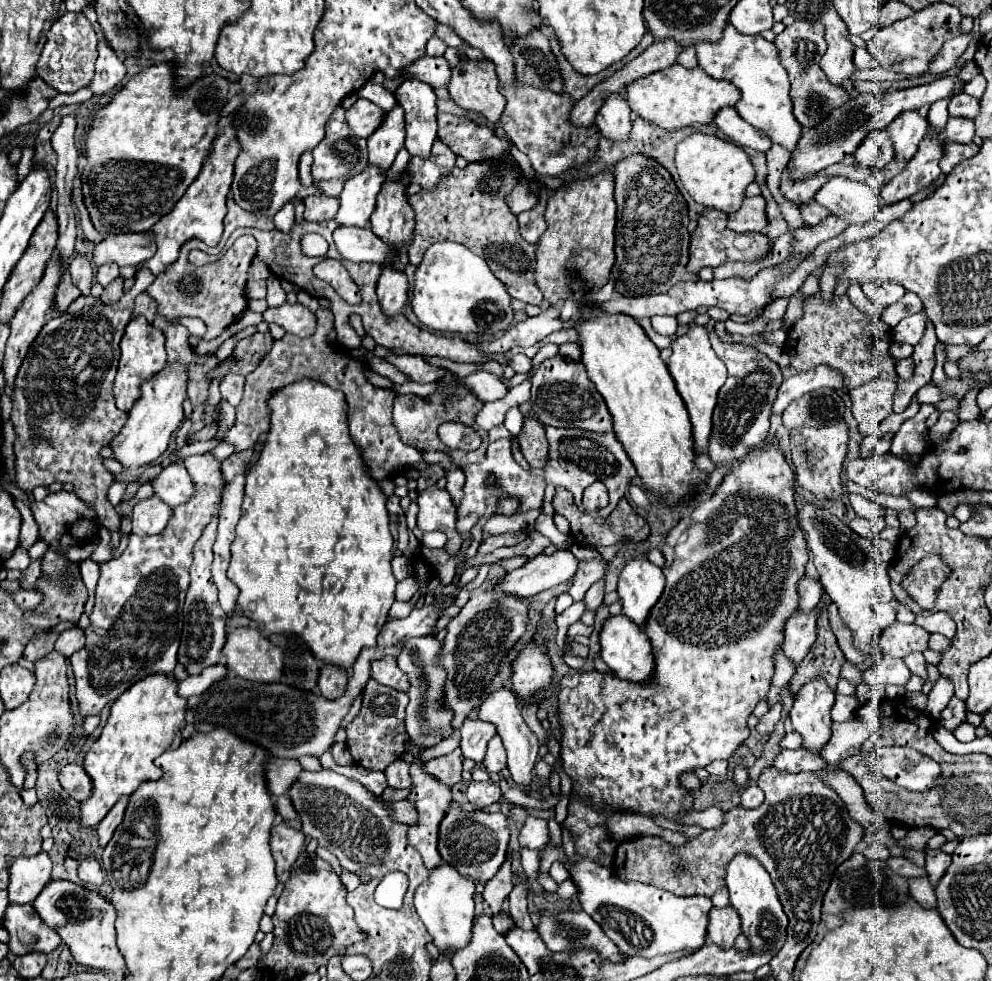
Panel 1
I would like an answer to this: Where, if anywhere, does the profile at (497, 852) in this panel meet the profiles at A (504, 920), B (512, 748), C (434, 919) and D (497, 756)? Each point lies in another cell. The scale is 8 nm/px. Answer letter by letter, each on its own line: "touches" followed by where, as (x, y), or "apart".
A: apart
B: apart
C: touches (458, 871)
D: apart

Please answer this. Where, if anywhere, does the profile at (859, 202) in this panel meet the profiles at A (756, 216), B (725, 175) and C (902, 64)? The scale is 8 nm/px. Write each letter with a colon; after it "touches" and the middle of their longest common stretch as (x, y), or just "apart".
A: apart
B: apart
C: apart

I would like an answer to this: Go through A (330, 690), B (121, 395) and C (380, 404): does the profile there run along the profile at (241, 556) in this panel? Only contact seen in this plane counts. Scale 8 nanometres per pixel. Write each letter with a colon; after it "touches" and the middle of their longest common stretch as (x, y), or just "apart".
A: touches (337, 665)
B: apart
C: touches (346, 416)

